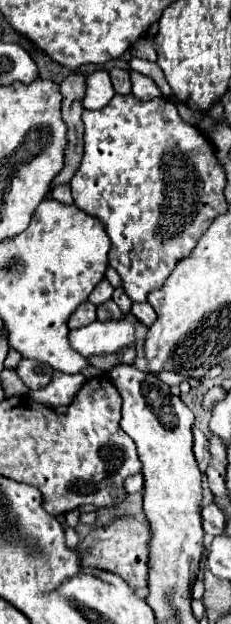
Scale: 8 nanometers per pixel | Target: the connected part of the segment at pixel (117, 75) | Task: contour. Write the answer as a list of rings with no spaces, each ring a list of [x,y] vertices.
[[[113,67],[109,71],[111,75],[111,83],[113,83],[113,89],[117,93],[131,93],[131,81],[129,81],[129,71],[127,69],[117,69]]]

